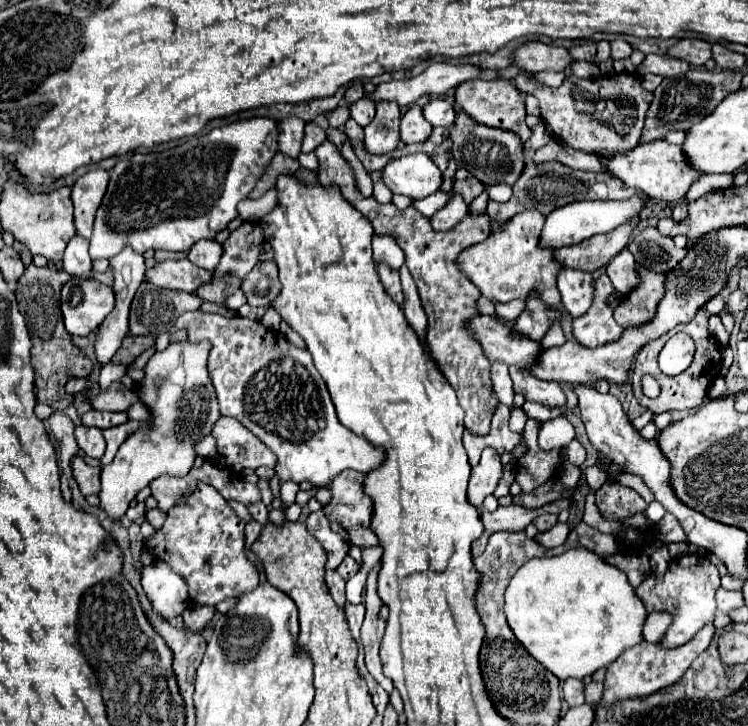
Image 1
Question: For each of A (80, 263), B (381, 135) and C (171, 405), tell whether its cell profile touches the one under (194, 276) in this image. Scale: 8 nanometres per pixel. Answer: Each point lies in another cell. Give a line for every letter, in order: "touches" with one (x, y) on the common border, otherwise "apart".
A: apart
B: apart
C: apart

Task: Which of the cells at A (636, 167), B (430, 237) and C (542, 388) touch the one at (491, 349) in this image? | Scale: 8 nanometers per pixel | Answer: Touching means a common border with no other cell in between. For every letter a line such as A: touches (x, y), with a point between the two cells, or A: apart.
A: apart
B: touches (477, 338)
C: touches (519, 366)

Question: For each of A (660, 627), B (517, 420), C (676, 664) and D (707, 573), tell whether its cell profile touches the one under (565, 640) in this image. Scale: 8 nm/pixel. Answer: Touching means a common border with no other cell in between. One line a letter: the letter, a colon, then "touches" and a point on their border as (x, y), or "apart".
A: touches (643, 625)
B: apart
C: touches (624, 650)
D: touches (641, 602)

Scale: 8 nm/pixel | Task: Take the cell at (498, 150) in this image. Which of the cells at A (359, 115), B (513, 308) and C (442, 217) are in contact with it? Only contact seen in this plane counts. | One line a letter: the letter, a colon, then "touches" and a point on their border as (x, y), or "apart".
A: apart
B: apart
C: apart

